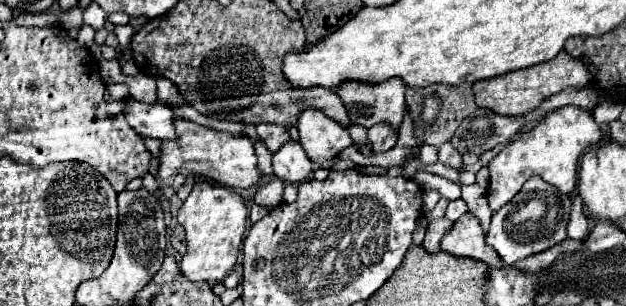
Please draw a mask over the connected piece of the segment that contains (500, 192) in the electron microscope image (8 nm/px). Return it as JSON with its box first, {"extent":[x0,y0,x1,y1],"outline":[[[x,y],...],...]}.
{"extent":[487,105,601,211],"outline":[[[571,105],[549,111],[531,131],[507,143],[503,151],[497,153],[493,161],[487,165],[491,173],[491,183],[487,193],[491,211],[501,209],[501,205],[513,199],[513,195],[531,175],[541,175],[543,181],[555,185],[561,193],[571,193],[577,185],[577,169],[579,169],[577,161],[581,153],[591,145],[597,145],[599,141],[601,141],[601,129],[593,121],[593,115],[589,111]]]}

